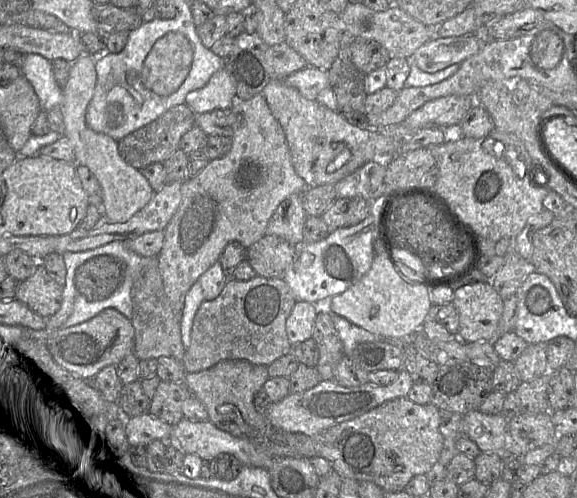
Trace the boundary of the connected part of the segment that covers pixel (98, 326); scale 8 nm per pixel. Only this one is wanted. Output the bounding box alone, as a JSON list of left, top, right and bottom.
[47,308,134,379]

